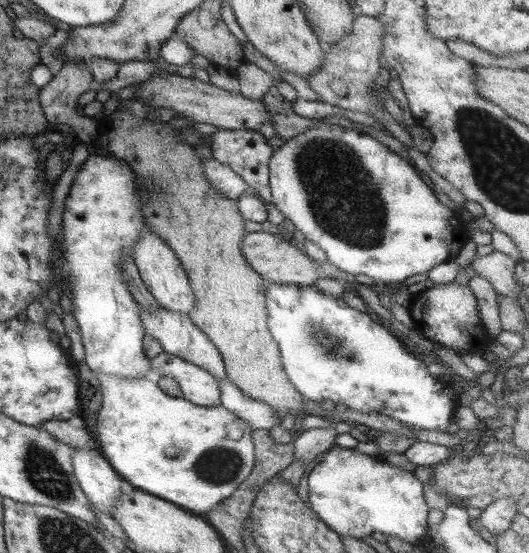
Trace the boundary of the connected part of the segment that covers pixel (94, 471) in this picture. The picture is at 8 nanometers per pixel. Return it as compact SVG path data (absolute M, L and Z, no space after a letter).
M75 449L72 462L74 477L80 483L84 495L88 497L88 501L102 513L112 514L116 502L124 494L122 493L123 478L114 471L114 467L98 449Z

